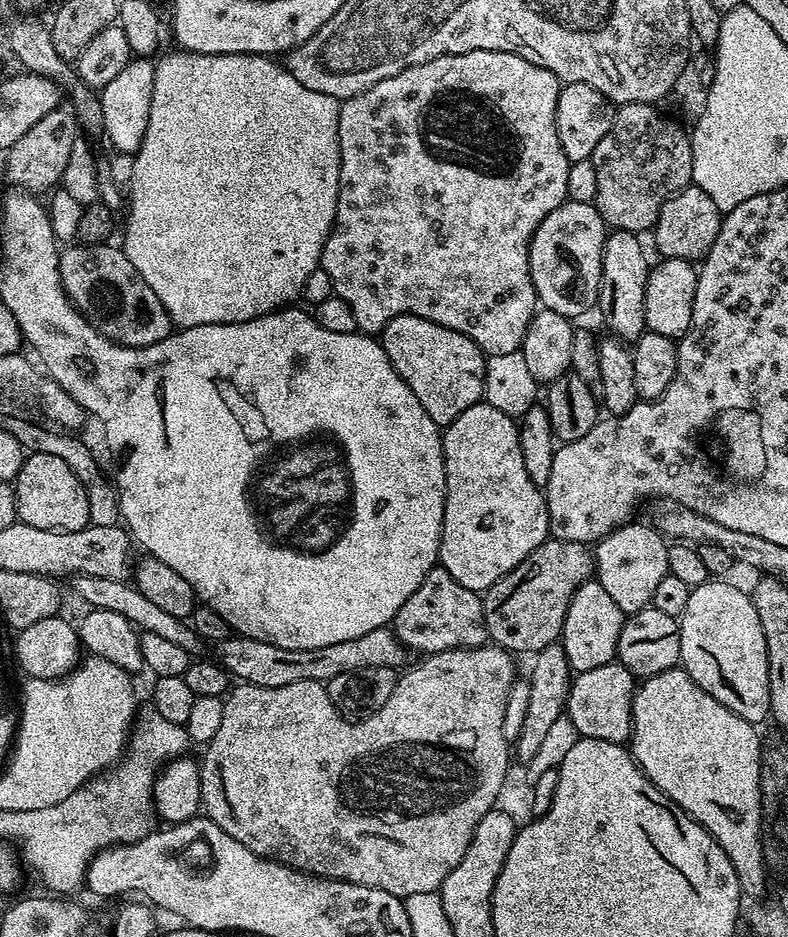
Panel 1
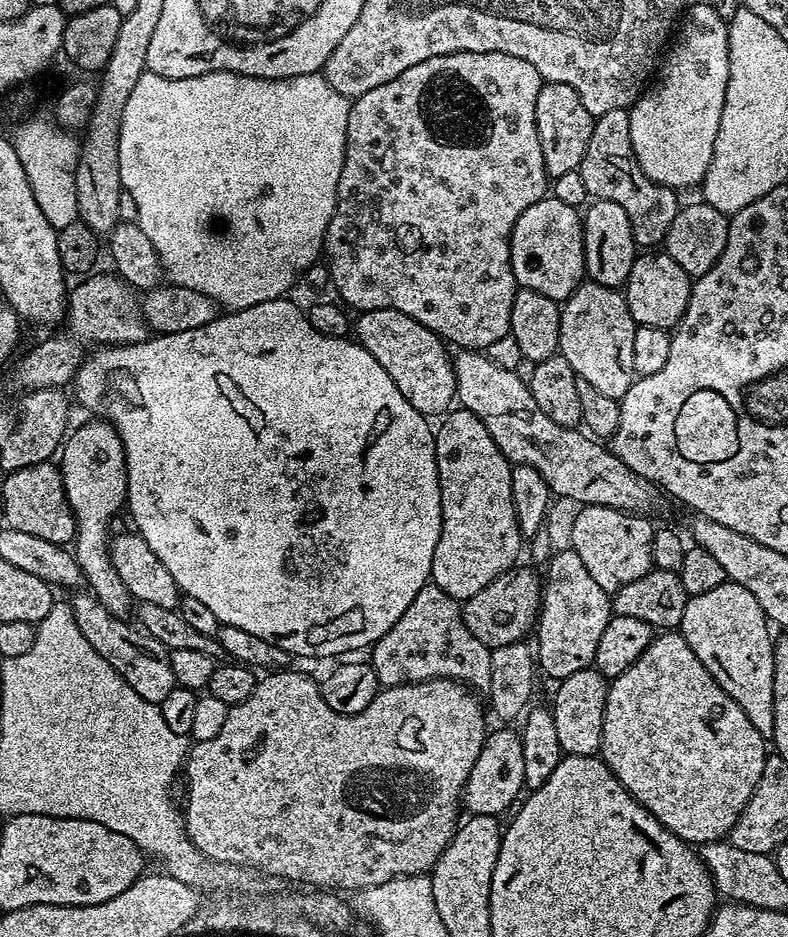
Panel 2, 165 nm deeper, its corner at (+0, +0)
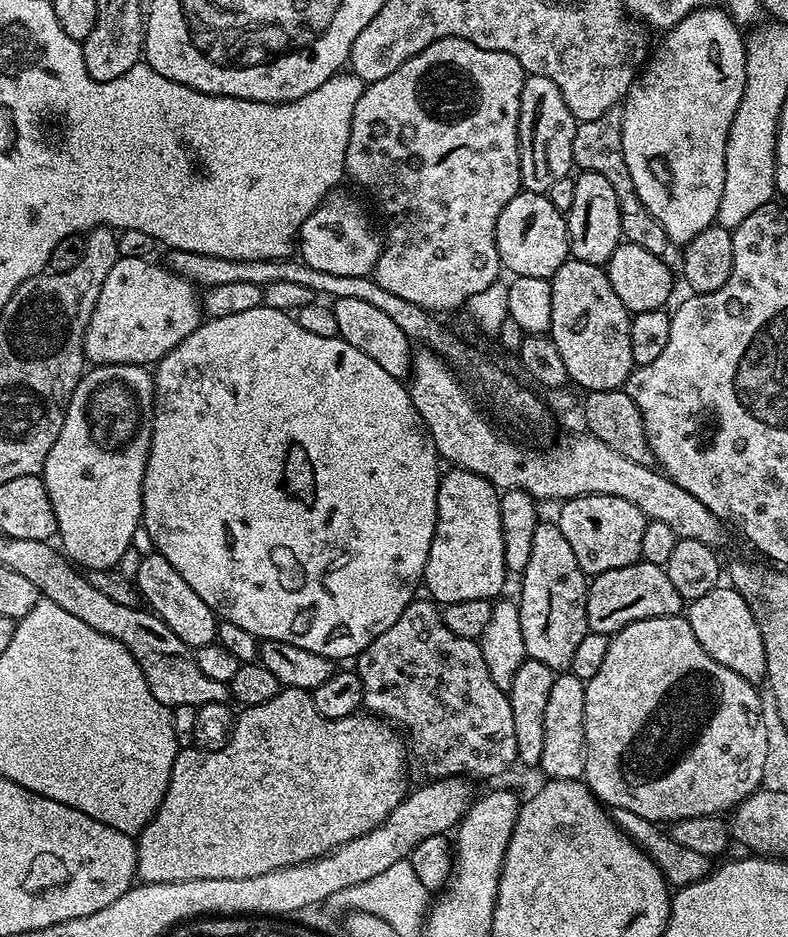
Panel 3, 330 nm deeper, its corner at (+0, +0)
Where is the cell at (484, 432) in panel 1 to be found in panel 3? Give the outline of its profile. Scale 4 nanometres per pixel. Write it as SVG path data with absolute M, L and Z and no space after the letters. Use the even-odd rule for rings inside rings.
M453 467L440 477L438 510L436 511L436 533L430 542L430 554L424 567L423 587L437 605L475 600L495 601L504 588L504 579L510 576L502 546L502 514L500 492L486 478L465 468Z

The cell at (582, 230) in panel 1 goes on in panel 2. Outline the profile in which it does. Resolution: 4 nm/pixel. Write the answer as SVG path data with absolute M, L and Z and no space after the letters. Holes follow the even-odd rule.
M545 198L534 202L518 218L510 238L510 262L514 270L514 278L520 288L529 288L538 294L546 294L546 298L563 302L585 279L584 271L584 221L581 213L575 208L566 206L566 202L558 202Z

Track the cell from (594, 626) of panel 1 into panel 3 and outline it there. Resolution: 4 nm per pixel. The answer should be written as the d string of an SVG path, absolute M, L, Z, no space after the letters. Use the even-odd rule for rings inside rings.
M559 523L537 524L530 562L526 562L526 570L519 580L518 605L527 659L546 662L553 670L571 669L574 650L578 650L588 632L586 598L590 580L578 566L578 558L574 558L574 550L566 542Z

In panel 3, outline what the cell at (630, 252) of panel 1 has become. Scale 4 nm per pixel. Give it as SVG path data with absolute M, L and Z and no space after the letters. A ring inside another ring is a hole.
M581 171L579 175L575 177L574 202L570 202L570 210L566 213L568 251L571 259L604 266L622 243L624 231L620 217L620 199L614 186L610 186L610 182L602 178L602 174Z

